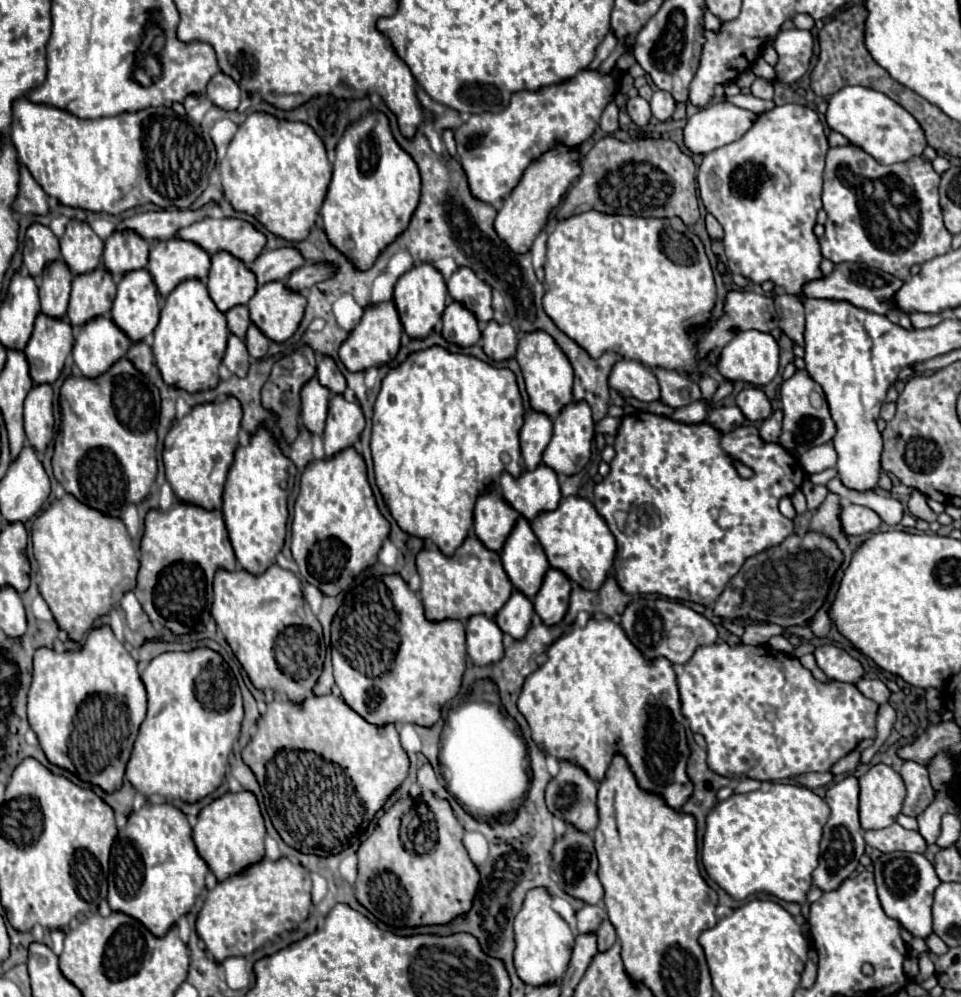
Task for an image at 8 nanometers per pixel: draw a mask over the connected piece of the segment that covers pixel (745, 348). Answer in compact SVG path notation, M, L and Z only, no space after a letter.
M756 329L742 331L738 333L724 349L720 351L720 361L718 361L718 371L730 379L730 381L746 381L750 385L762 387L774 379L778 373L778 343L770 333L762 333Z

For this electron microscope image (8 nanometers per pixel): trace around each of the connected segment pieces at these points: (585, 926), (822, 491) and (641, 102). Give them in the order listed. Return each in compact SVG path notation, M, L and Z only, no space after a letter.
M584 905L576 917L578 917L578 931L580 933L590 933L596 931L598 925L602 923L602 907L600 905Z
M804 481L804 485L802 485L800 489L802 489L804 497L806 497L806 505L808 505L810 511L818 509L820 503L824 501L824 497L828 495L828 489L826 489L824 485L814 485L814 483L810 483L810 481Z
M634 97L634 99L628 99L628 105L626 105L626 111L628 115L632 117L632 121L638 125L638 127L646 127L652 113L650 113L650 103L642 97Z

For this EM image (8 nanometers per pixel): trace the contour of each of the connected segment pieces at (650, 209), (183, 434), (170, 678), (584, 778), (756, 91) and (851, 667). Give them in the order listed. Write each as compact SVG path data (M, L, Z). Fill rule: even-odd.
M614 137L600 139L582 159L582 173L568 189L562 207L556 211L556 219L562 221L566 217L584 213L584 211L600 211L608 215L636 215L636 217L680 217L688 227L694 227L698 221L698 199L696 199L696 165L690 155L686 155L674 141L670 139L642 139L622 143Z
M226 397L224 401L200 403L192 407L188 415L172 423L164 439L164 467L166 479L180 501L194 503L204 509L222 505L226 473L234 459L234 449L238 447L240 419L240 401L236 397Z
M198 647L192 651L166 651L146 665L142 671L142 681L148 691L148 713L134 741L134 749L126 765L126 779L146 797L180 797L186 803L194 803L210 795L226 775L228 757L244 717L240 687L230 667L216 651L208 647Z
M560 761L558 775L552 777L548 787L546 787L546 805L554 815L558 815L564 821L576 825L580 831L592 833L598 825L596 791L598 791L598 783L594 779L590 779L588 773L582 767L570 763L570 761Z
M756 79L756 81L752 83L750 91L752 91L754 97L760 97L760 99L772 99L772 95L774 95L774 85L772 85L770 81L766 81L766 79Z
M822 645L814 651L814 657L820 665L820 669L836 681L844 681L844 683L856 683L864 669L860 665L858 659L850 657L844 649L836 647L836 645Z

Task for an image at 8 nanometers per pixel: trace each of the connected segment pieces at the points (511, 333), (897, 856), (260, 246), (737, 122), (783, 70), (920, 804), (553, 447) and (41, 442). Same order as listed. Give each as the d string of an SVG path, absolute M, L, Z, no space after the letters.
M494 319L484 323L482 347L490 359L504 361L514 357L516 345L518 345L518 335L510 323L496 323Z
M894 851L882 855L874 863L874 875L878 885L878 897L888 917L894 917L900 927L912 933L912 937L928 939L932 933L932 893L940 885L940 879L934 871L934 865L920 853L906 853L906 851Z
M206 217L180 229L176 237L198 243L210 255L216 251L228 251L246 265L252 265L266 247L266 235L252 223L236 217Z
M718 101L696 111L684 129L684 141L692 153L710 153L740 139L756 121L756 113L732 103Z
M786 29L776 37L774 49L778 51L780 61L774 69L780 83L792 85L808 71L812 47L812 33L804 29Z
M906 761L900 769L900 775L906 783L906 799L902 813L908 817L918 817L934 801L934 793L936 793L930 785L928 769L914 761Z
M572 401L554 417L554 433L542 453L542 461L560 475L574 475L576 463L572 457L590 453L594 437L592 411L586 401Z
M34 385L24 401L24 429L28 443L44 451L54 433L52 385Z

